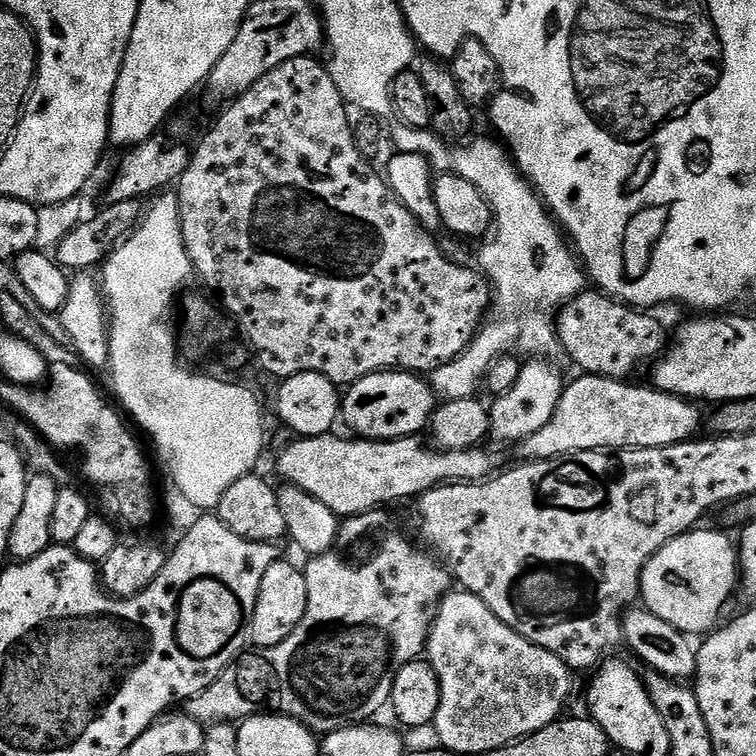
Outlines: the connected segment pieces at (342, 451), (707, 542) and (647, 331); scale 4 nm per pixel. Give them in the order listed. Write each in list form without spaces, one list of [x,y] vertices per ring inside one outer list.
[[[329,434],[329,435],[324,435],[324,436],[314,436],[314,437],[303,437],[303,438],[296,438],[293,439],[294,442],[293,444],[288,444],[285,446],[284,449],[281,450],[280,452],[280,457],[277,458],[276,460],[276,468],[278,471],[280,471],[280,476],[281,476],[281,481],[290,483],[292,485],[294,485],[294,487],[296,487],[298,490],[302,490],[303,492],[305,492],[306,494],[310,494],[311,496],[313,496],[314,498],[318,498],[318,502],[322,502],[322,506],[330,506],[330,510],[332,511],[332,513],[334,515],[336,515],[336,517],[338,518],[347,518],[349,516],[360,516],[363,514],[363,512],[370,512],[376,509],[379,509],[381,506],[388,506],[388,505],[384,505],[384,504],[392,504],[395,502],[395,500],[408,500],[411,501],[413,498],[419,498],[420,495],[422,495],[424,492],[429,492],[429,490],[431,488],[438,488],[440,487],[441,484],[475,484],[479,481],[482,480],[486,480],[489,479],[489,477],[491,477],[493,475],[494,469],[492,469],[492,456],[490,453],[488,452],[483,452],[483,447],[477,446],[474,448],[463,448],[462,450],[454,450],[453,452],[446,452],[443,451],[435,446],[429,446],[429,448],[427,448],[426,445],[423,444],[423,439],[414,437],[414,436],[408,436],[407,438],[405,438],[405,440],[361,440],[359,438],[347,438],[348,440],[343,440],[342,437],[340,436],[336,436],[337,434]]]
[[[700,531],[686,532],[662,546],[650,558],[640,579],[643,607],[685,634],[711,633],[721,623],[720,615],[732,591],[738,588],[738,548],[733,537],[731,540],[720,532]]]
[[[585,290],[560,309],[554,327],[559,347],[564,347],[581,373],[631,381],[647,360],[655,361],[670,347],[670,332],[652,315],[651,311],[624,304],[599,290]]]

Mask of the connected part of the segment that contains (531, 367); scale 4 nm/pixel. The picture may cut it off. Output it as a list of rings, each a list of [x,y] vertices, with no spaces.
[[[532,358],[529,364],[525,363],[518,374],[518,382],[514,382],[514,386],[510,386],[510,390],[506,390],[502,395],[495,397],[490,404],[488,417],[490,418],[490,436],[491,439],[501,440],[504,444],[519,445],[521,440],[530,438],[530,434],[538,434],[538,430],[542,430],[542,426],[546,426],[546,422],[550,422],[550,418],[554,418],[554,410],[558,410],[558,402],[562,398],[566,387],[566,380],[560,377],[560,372],[552,364],[547,364],[547,359]]]

